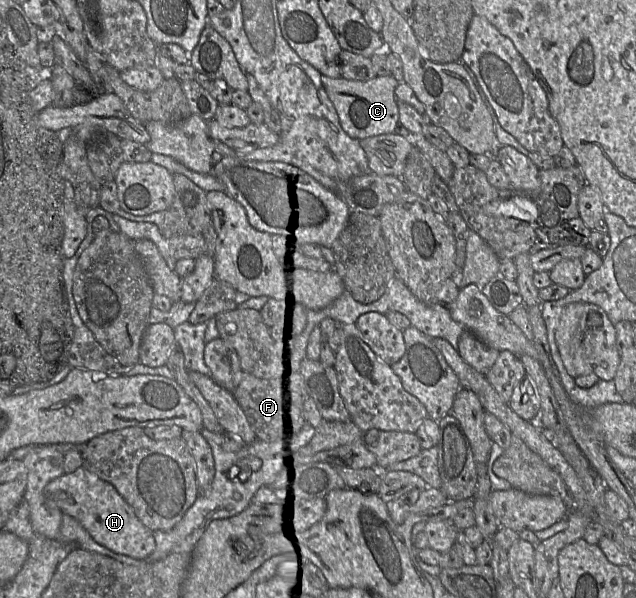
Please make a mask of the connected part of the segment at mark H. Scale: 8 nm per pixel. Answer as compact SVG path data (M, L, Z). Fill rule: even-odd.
M84 466L50 481L44 488L44 496L47 506L58 508L63 514L76 519L96 542L116 553L146 560L155 550L153 531L142 523L111 483Z

